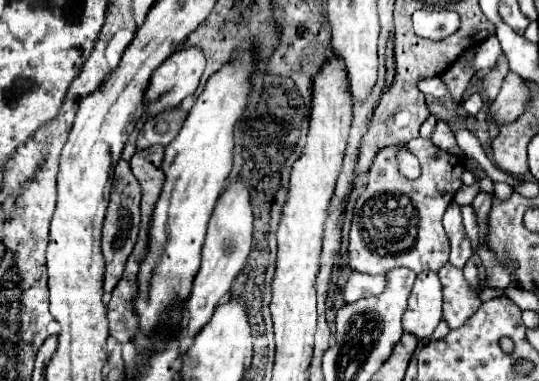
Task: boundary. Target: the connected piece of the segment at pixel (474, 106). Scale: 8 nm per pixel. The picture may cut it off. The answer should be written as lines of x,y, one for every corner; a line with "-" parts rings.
472,93
462,105
464,105
464,109
466,109
470,115
476,115
476,113
482,109
482,105
484,105
484,97
482,97
482,93

